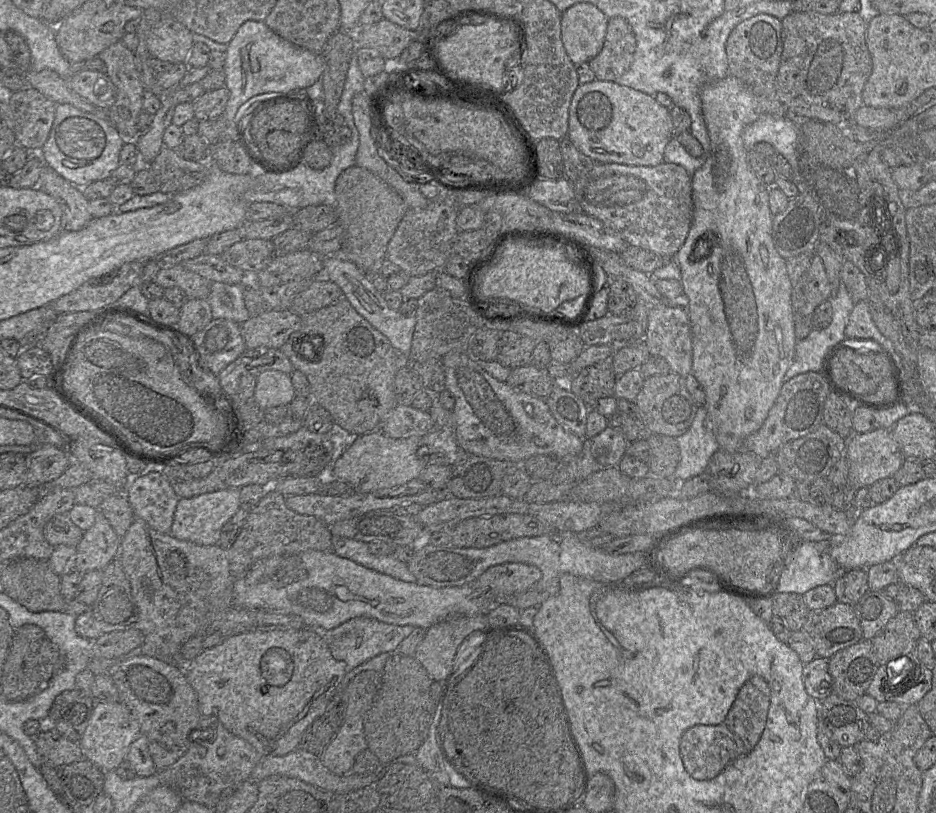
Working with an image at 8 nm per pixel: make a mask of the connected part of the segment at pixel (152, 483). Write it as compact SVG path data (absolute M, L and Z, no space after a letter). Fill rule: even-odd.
M159 471L132 477L125 496L134 516L143 519L151 528L170 533L173 516L179 501L167 478Z

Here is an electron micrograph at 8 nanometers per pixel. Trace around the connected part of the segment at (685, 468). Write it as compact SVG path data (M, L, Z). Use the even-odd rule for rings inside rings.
M699 407L689 430L676 438L680 461L673 474L674 481L683 482L703 473L712 455L719 450L713 434L705 425L707 411Z

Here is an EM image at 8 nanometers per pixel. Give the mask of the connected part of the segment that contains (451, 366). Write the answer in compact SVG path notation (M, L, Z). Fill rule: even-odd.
M466 352L446 353L442 358L442 366L445 387L455 399L451 413L456 439L468 454L505 461L510 465L521 465L535 455L550 455L561 459L568 455L576 455L583 449L584 438L572 434L559 424L551 414L545 399L515 390L506 382L496 380L472 361Z

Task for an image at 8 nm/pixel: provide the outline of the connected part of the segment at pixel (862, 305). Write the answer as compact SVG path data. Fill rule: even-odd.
M867 301L856 302L849 316L845 329L846 337L875 338L888 350L892 351L892 343L876 326Z

